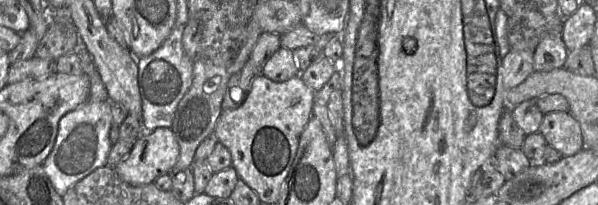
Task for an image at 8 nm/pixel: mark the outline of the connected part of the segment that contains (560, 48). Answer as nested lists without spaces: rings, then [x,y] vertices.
[[[548,34],[541,39],[533,55],[535,71],[550,71],[563,68],[568,50],[561,34]]]

